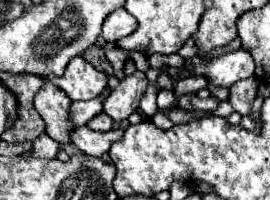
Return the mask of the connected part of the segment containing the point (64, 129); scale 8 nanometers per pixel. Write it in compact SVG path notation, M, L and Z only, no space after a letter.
M45 79L41 93L35 97L35 109L45 121L45 133L61 145L71 143L69 135L75 129L73 123L69 121L69 105L71 105L69 97L65 97L61 89L57 89Z

